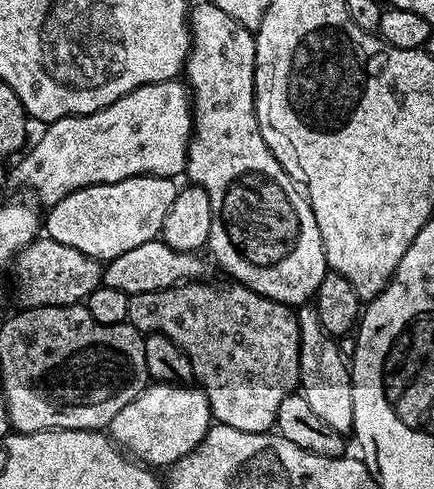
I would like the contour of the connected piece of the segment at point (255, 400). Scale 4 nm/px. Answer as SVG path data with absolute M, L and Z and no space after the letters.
M193 281L183 285L158 289L150 293L138 293L130 295L130 309L128 310L128 322L141 333L155 333L170 337L174 345L178 345L186 353L186 357L192 366L192 378L198 384L201 391L206 393L210 401L212 418L215 422L225 423L234 429L242 429L246 433L262 433L263 431L272 431L276 426L278 417L278 405L286 401L288 395L293 394L300 385L300 330L296 320L296 311L287 303L279 303L273 299L268 299L265 295L254 293L249 287L243 285L228 285L232 287L215 287L209 281Z

